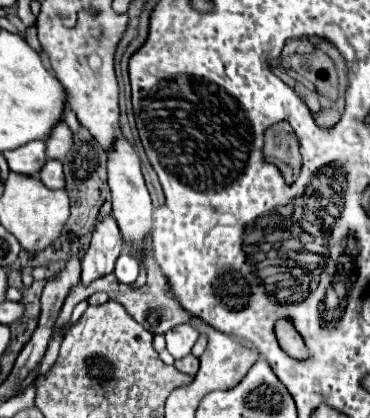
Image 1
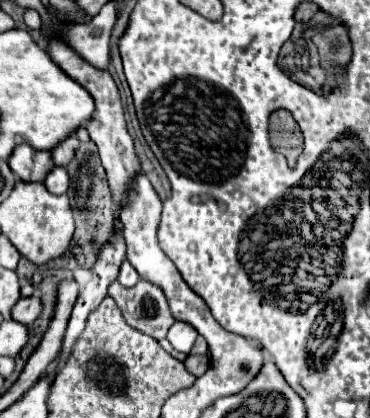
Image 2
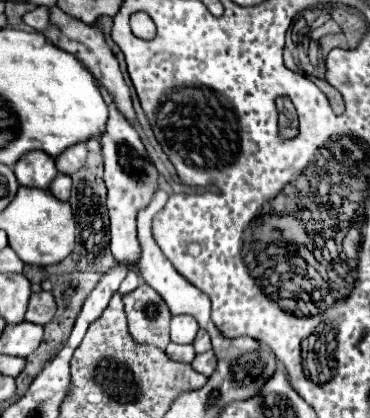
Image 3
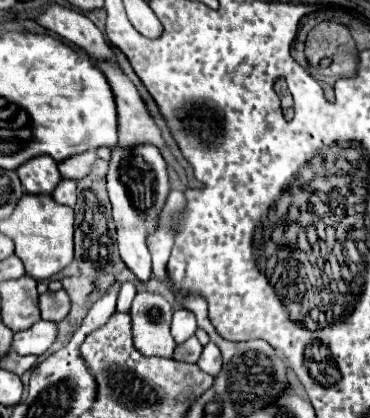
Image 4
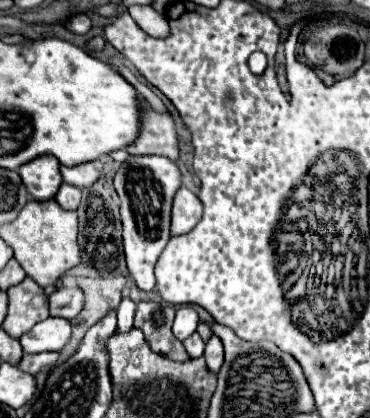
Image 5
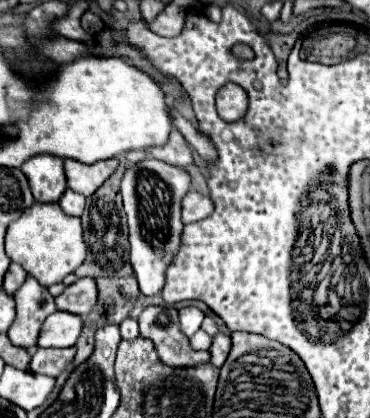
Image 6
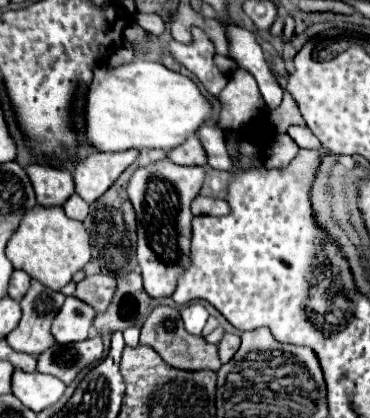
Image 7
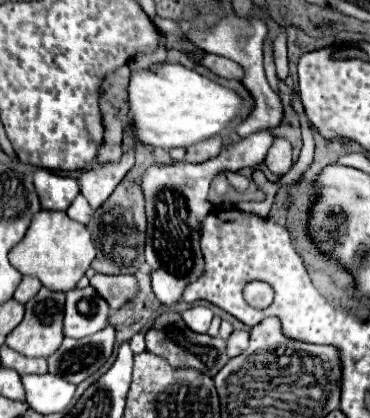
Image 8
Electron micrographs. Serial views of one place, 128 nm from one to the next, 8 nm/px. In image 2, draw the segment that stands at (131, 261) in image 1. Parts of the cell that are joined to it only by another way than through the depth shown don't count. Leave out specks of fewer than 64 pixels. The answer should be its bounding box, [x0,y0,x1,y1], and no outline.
[118,260,140,288]

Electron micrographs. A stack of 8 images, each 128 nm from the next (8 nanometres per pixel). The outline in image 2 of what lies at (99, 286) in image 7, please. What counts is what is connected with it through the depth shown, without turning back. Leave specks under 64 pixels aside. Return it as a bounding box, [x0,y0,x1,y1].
[12,296,42,324]

